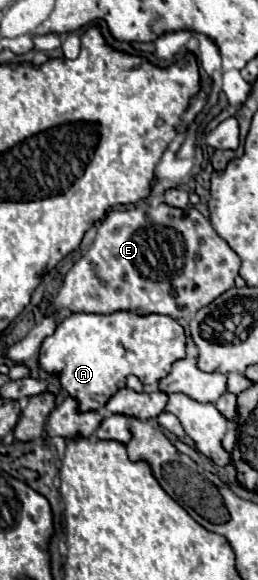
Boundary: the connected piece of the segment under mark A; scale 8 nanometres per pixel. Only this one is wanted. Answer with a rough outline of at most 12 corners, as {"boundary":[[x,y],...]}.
{"boundary":[[160,314],[64,316],[38,364],[80,412],[186,358]]}

